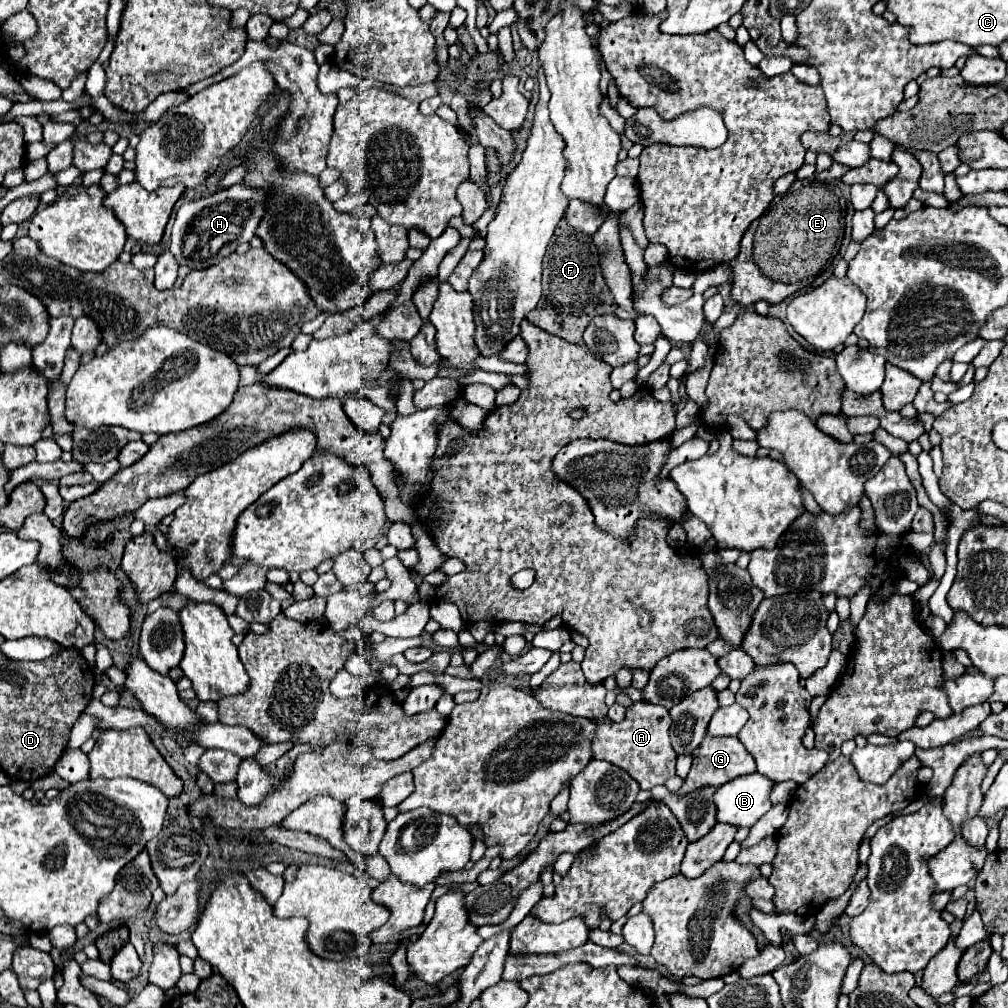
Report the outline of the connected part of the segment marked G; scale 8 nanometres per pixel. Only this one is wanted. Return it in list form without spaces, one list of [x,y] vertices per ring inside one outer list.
[[[706,736],[702,746],[696,750],[696,758],[692,762],[692,770],[690,770],[688,778],[684,780],[682,788],[676,794],[686,796],[686,794],[692,794],[694,790],[700,790],[700,788],[706,788],[706,786],[718,788],[718,786],[730,782],[732,778],[752,774],[754,770],[756,770],[754,758],[742,746],[738,736]]]

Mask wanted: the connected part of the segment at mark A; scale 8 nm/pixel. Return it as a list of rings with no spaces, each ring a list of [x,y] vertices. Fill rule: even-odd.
[[[636,702],[628,708],[626,718],[622,722],[598,722],[592,738],[594,758],[606,760],[610,764],[626,770],[642,790],[650,790],[656,784],[664,784],[668,778],[676,774],[676,754],[670,750],[670,714],[668,708],[660,704],[644,704]]]

